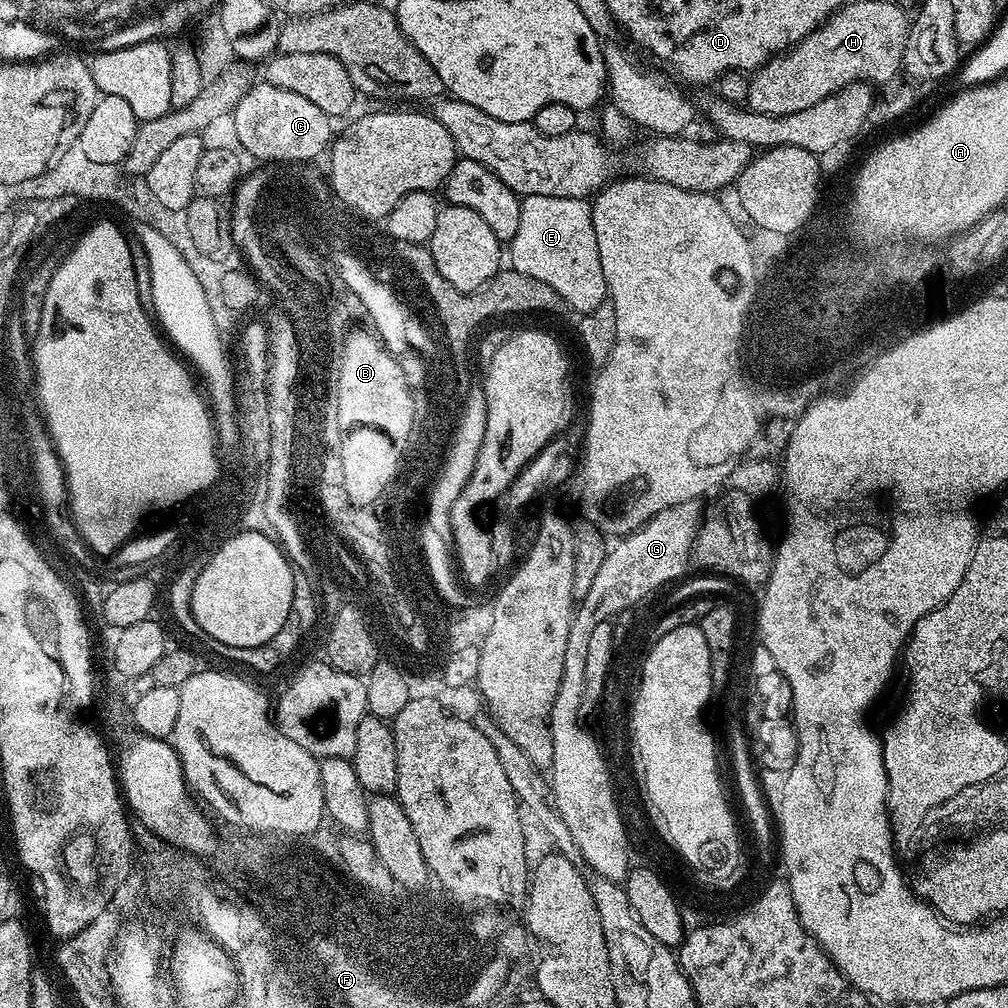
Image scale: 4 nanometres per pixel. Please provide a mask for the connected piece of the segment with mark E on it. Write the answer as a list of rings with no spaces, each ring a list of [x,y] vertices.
[[[526,196],[520,202],[518,234],[510,242],[511,267],[546,282],[576,314],[593,312],[605,303],[608,287],[598,258],[592,206],[579,196]]]

